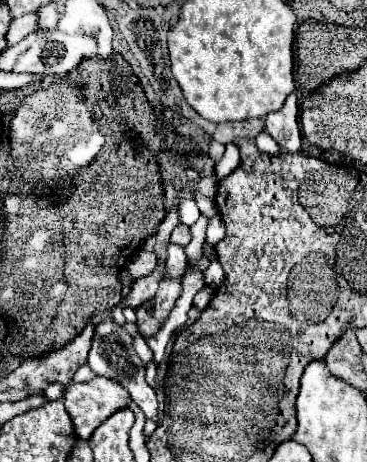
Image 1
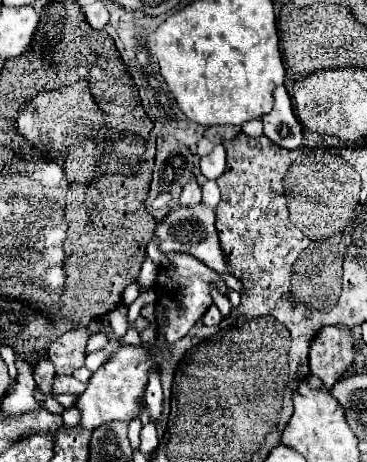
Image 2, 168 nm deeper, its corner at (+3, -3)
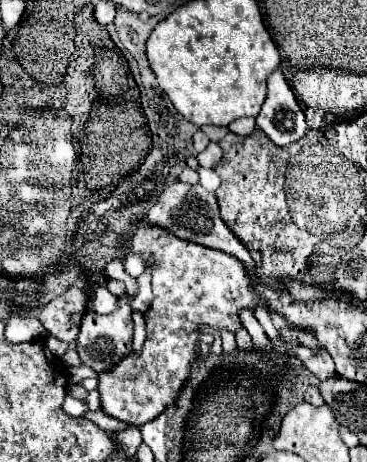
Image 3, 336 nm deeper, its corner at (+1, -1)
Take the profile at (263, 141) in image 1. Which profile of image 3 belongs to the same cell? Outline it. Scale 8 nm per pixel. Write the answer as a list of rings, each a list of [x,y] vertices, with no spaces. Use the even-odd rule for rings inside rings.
[[[239,118],[229,126],[229,130],[235,132],[235,134],[241,134],[241,136],[247,136],[247,134],[251,134],[255,130],[255,126],[257,126],[255,118]]]

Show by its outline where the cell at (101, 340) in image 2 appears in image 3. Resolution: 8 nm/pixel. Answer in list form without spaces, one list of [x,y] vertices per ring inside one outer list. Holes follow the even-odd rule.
[[[53,336],[46,338],[46,344],[50,351],[58,357],[62,357],[66,351],[75,350],[77,347],[76,341],[64,343]]]

